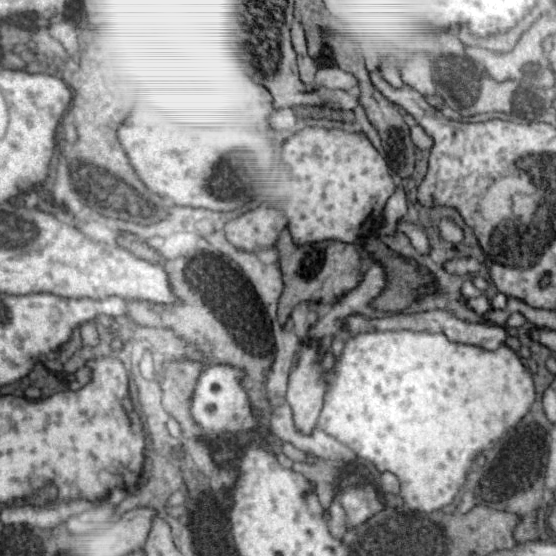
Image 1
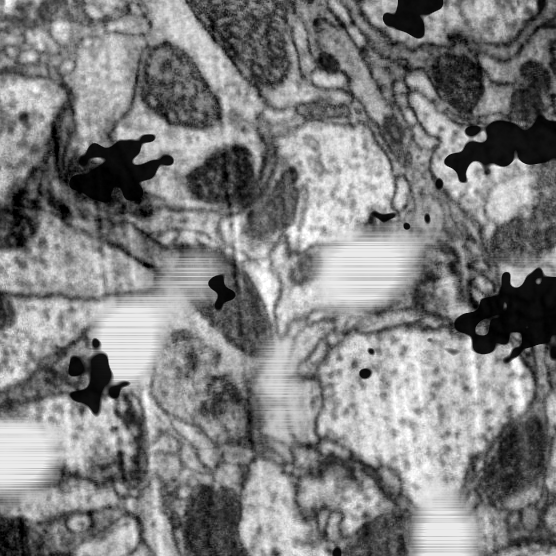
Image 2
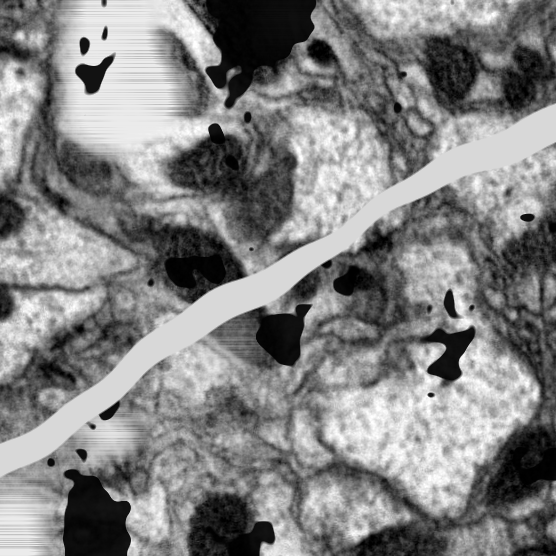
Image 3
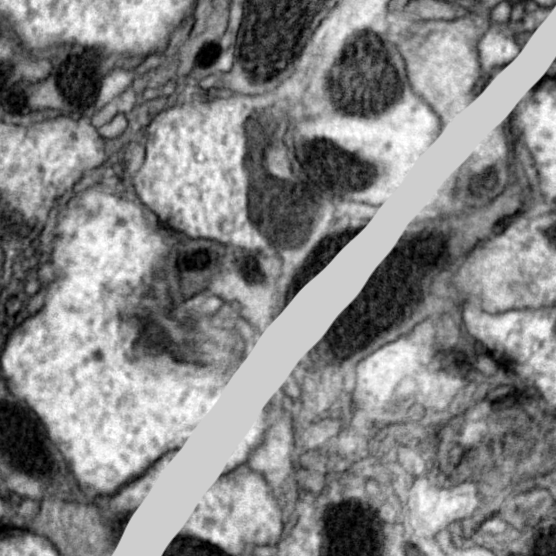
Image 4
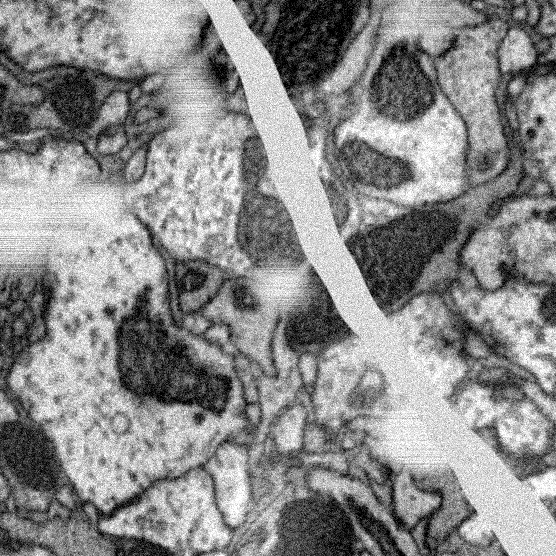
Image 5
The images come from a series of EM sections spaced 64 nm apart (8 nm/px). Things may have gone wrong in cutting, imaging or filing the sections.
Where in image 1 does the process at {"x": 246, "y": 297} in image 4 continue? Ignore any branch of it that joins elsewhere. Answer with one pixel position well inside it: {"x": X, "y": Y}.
{"x": 320, "y": 274}

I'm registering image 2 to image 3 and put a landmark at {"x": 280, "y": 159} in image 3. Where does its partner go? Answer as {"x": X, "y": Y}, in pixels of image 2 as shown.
{"x": 286, "y": 169}

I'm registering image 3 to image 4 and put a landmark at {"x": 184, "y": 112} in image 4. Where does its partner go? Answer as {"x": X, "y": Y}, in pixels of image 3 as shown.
{"x": 349, "y": 111}

